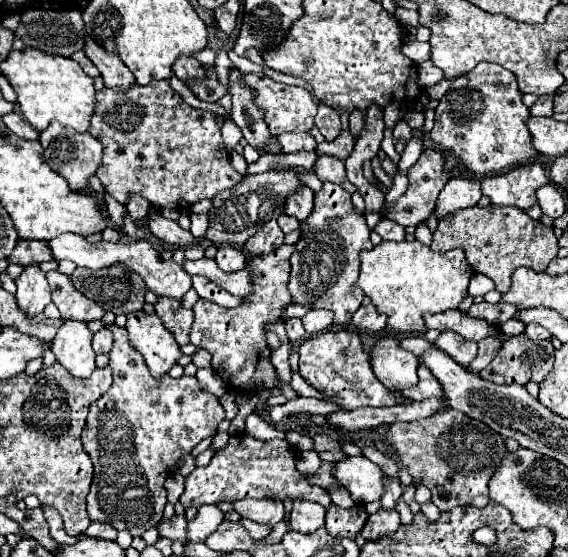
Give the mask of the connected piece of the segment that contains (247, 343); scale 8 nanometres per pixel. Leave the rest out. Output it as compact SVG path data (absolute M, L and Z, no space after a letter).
M282 245L270 255L252 257L248 265L252 271L254 291L244 303L236 309L224 309L212 301L198 299L194 305L194 325L190 341L212 353L212 369L222 377L228 389L248 389L248 387L274 387L274 367L270 363L270 347L264 337L264 323L282 317L282 311L292 297L288 293L288 275L290 275L290 257L294 245Z

